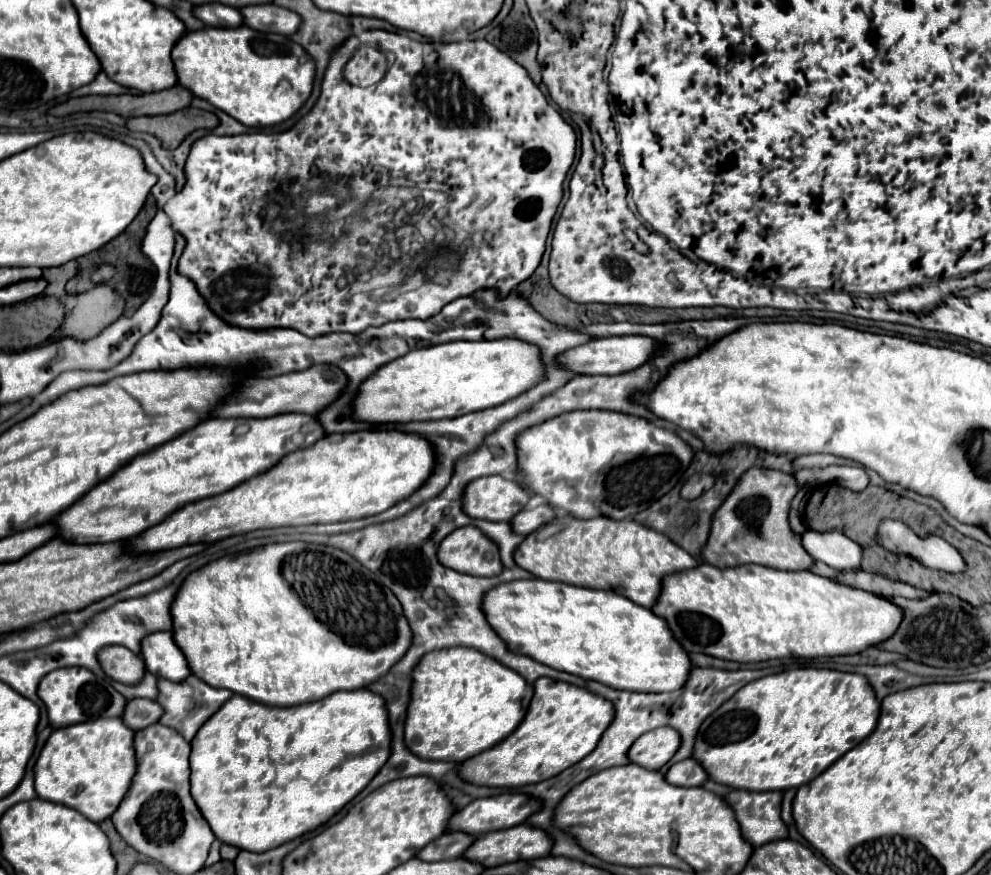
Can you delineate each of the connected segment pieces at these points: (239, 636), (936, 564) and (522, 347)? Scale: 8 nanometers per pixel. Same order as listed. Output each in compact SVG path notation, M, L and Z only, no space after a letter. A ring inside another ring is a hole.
M269 543L263 547L257 547L248 552L236 555L221 557L217 561L207 563L205 567L193 571L181 585L177 593L177 603L173 603L173 637L175 643L181 647L185 653L189 667L195 675L201 675L205 683L215 685L215 687L225 687L233 693L239 693L243 697L261 701L265 705L277 705L277 707L289 707L289 705L299 705L299 703L309 703L323 699L325 695L333 691L351 691L351 689L365 689L371 683L375 683L379 677L387 675L389 669L399 663L405 653L409 651L413 643L413 631L409 627L409 621L403 613L403 607L399 599L393 595L391 589L379 583L377 575L363 567L357 559L347 555L341 549L327 547L327 545L315 545L315 543Z
M883 519L877 527L875 541L887 551L909 555L931 569L947 573L963 573L967 569L963 555L951 543L933 533L919 537L901 519Z
M521 339L451 341L417 349L381 367L359 387L353 417L369 423L407 423L467 415L511 401L545 379L541 349Z

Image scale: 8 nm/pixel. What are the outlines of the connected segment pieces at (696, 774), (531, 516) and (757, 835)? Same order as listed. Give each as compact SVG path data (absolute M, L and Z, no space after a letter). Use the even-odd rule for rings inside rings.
M689 757L685 761L679 761L679 763L671 765L665 779L669 779L669 783L673 783L673 785L699 787L709 779L709 775L707 775L707 771L701 767L701 763L697 759Z
M536 494L523 507L521 513L517 513L511 521L513 531L521 533L521 535L529 535L533 531L537 531L541 525L549 523L555 519L555 511L551 505L545 504L544 499Z
M731 791L725 799L753 847L787 837L787 827L781 819L783 791Z

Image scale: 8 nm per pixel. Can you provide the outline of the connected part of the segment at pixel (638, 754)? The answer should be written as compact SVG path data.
M661 727L645 733L631 749L629 759L641 767L661 769L681 747L681 735L673 727Z

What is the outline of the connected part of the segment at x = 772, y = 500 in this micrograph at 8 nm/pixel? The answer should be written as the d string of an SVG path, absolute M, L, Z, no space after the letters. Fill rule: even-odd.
M759 467L745 471L741 483L737 483L713 517L709 537L700 555L702 562L719 569L745 563L757 563L785 571L811 569L815 561L803 549L801 535L793 533L787 521L789 503L797 489L799 485L795 475Z

